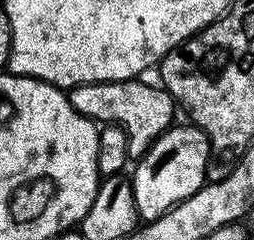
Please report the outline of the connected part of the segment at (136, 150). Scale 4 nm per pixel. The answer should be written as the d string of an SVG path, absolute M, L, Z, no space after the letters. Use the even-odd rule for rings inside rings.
M143 79L129 81L90 81L84 85L70 86L71 106L90 121L120 125L129 139L129 158L144 157L152 143L176 120L177 102L158 84L146 85Z

